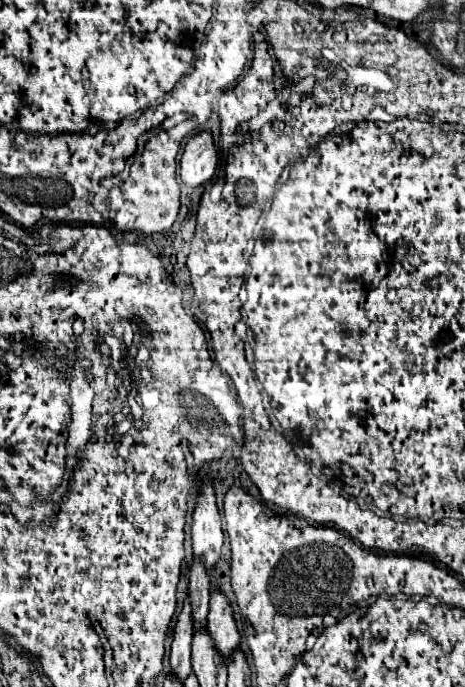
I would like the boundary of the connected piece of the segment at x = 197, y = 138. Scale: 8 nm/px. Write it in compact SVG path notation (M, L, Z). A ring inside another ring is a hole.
M205 130L187 140L179 166L181 180L191 188L203 186L213 178L217 168L217 152L211 132Z

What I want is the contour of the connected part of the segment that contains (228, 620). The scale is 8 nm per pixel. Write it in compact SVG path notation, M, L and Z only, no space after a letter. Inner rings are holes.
M219 588L211 590L207 628L209 628L209 634L211 634L217 650L223 654L223 658L227 662L233 648L239 644L239 632L237 632L233 608L231 608L227 596L221 594Z

